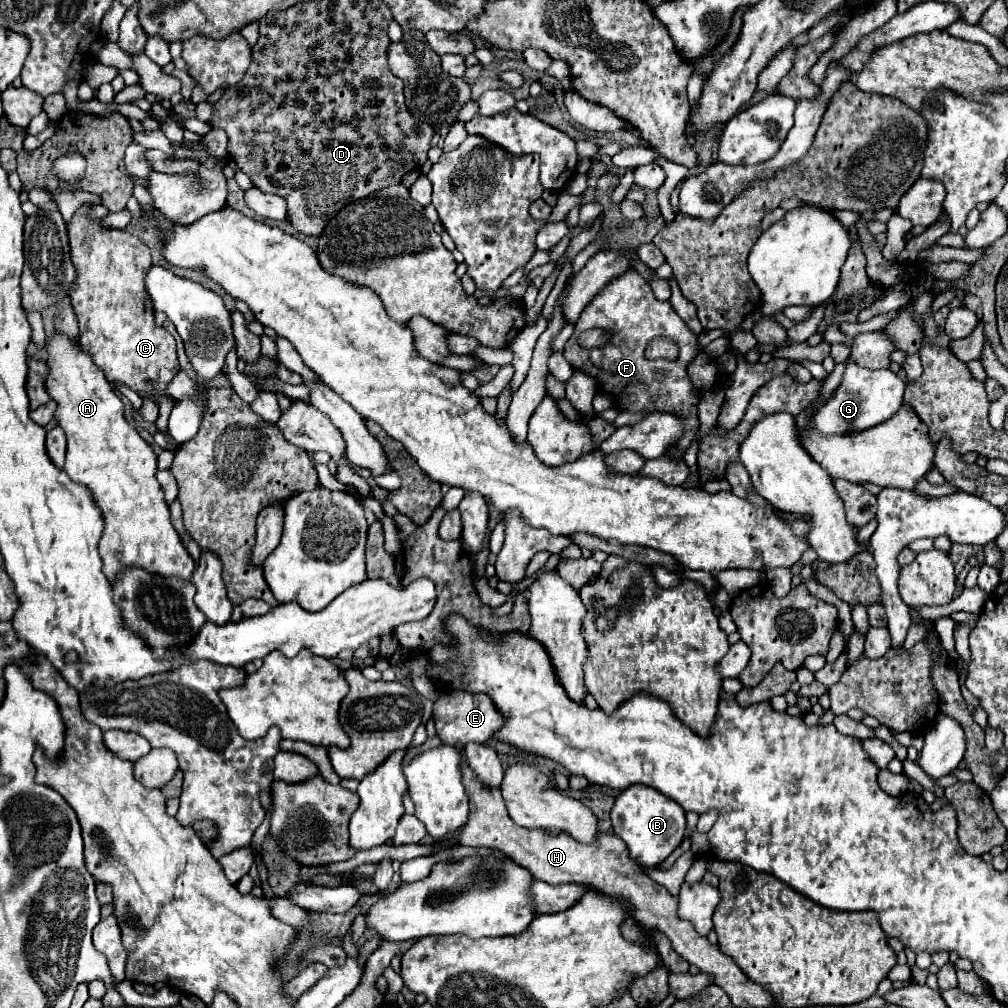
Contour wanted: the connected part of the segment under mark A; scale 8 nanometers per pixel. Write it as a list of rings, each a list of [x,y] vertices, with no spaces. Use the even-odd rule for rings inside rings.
[[[54,334],[46,344],[46,352],[46,364],[50,368],[46,388],[50,398],[58,402],[54,418],[68,438],[64,470],[74,482],[92,490],[102,510],[104,536],[100,540],[100,556],[108,582],[114,584],[124,568],[144,568],[150,574],[164,578],[178,576],[188,582],[194,572],[194,560],[170,524],[168,504],[156,480],[154,450],[126,422],[122,400],[78,344]]]

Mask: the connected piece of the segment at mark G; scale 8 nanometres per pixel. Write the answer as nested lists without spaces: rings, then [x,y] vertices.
[[[848,362],[842,374],[842,382],[832,392],[832,396],[824,402],[824,406],[812,416],[814,428],[824,436],[830,434],[846,436],[854,432],[864,432],[876,424],[886,422],[888,418],[894,416],[894,412],[900,410],[904,388],[906,382],[900,380],[890,368],[868,370],[858,366],[856,362]]]

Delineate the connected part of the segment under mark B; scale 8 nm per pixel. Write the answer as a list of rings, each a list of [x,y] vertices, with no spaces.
[[[632,784],[616,796],[610,818],[614,834],[628,846],[632,860],[642,864],[644,868],[654,868],[664,862],[672,854],[672,850],[682,842],[686,830],[686,818],[680,804],[672,802],[662,792],[640,784]]]

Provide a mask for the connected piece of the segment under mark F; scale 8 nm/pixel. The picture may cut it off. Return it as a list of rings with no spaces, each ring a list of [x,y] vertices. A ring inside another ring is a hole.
[[[630,270],[624,276],[612,280],[606,288],[602,288],[598,296],[582,310],[580,318],[576,320],[576,330],[564,348],[564,356],[572,368],[580,368],[592,378],[596,378],[598,388],[614,396],[618,404],[626,402],[630,412],[664,410],[680,416],[684,424],[688,424],[688,432],[684,432],[684,444],[680,444],[680,448],[672,448],[672,452],[668,452],[670,458],[682,458],[688,444],[696,438],[698,434],[696,404],[700,400],[700,396],[692,390],[692,384],[686,374],[688,362],[698,354],[698,342],[696,336],[688,330],[688,326],[682,320],[676,320],[676,316],[678,314],[672,308],[672,304],[656,300],[648,282],[636,270]],[[588,328],[610,330],[612,332],[610,344],[602,348],[582,348],[578,344],[578,336]],[[658,336],[676,342],[678,358],[674,362],[664,358],[648,360],[644,356],[648,344]]]

